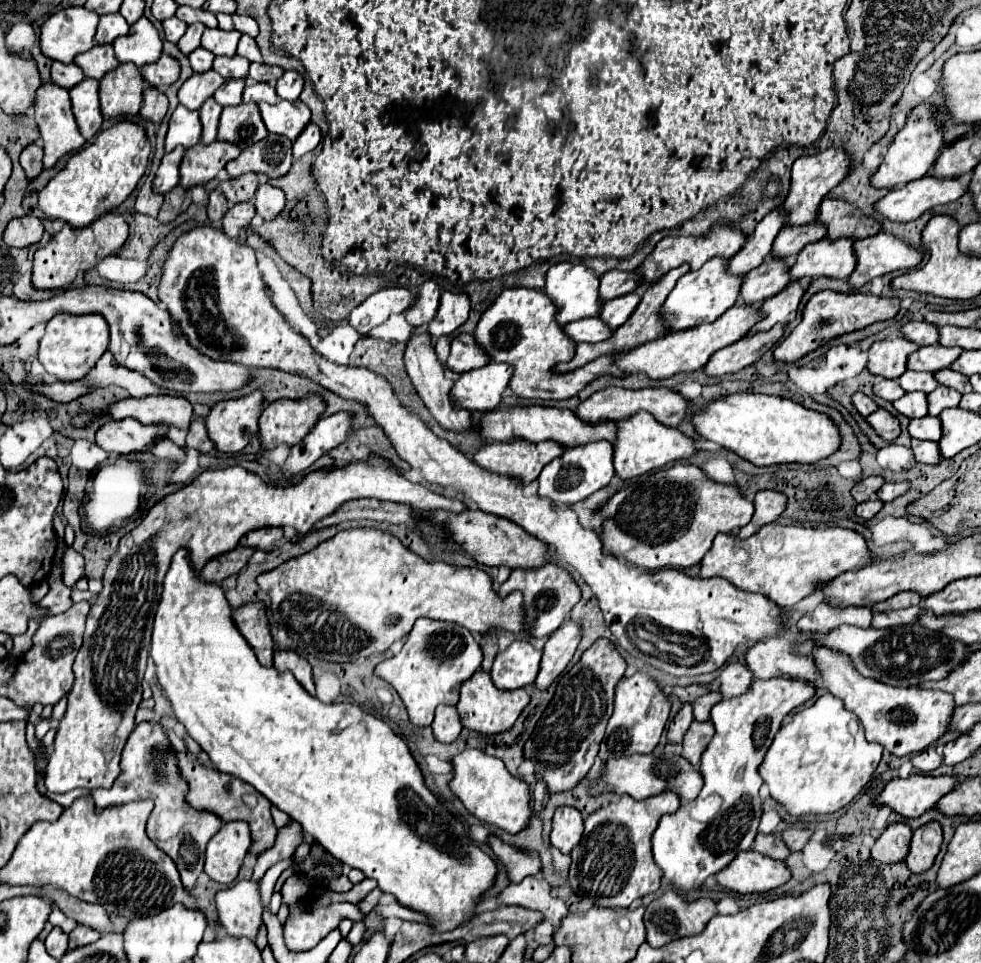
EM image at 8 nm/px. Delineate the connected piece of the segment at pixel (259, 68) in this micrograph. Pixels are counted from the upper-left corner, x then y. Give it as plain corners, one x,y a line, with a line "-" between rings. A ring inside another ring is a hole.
251,63
249,69
249,79
253,83
269,83
275,85
275,81
283,75
281,67
273,67
273,65
265,65
265,63

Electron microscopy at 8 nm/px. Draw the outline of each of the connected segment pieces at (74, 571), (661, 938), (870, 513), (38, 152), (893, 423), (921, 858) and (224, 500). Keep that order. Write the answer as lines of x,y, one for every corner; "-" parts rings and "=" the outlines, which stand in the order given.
65,544
65,555
63,557
63,563
63,582
68,587
74,588
76,582
84,574
84,558
80,554
75,552
71,546
=
667,891
661,897
653,899
647,909
645,909
645,929
647,929
647,943
651,947
663,947
673,939
687,937
687,935
697,935
705,929
709,919
717,915
715,901
713,899
697,899
697,901
685,901
679,897
675,891
=
871,499
871,501
865,501
865,503
859,503
857,509
855,509
855,515
861,517
861,519
871,519
877,515
877,511
883,507
883,503
879,499
=
31,143
29,147
23,149
21,153
21,167
25,171
25,177
27,181
33,181
39,177
39,173
43,171
43,149
35,143
=
877,409
875,413
871,413
869,417
867,417
867,423
875,429
875,433
881,437
881,439
885,439
885,441
895,441
897,437
899,437
899,421
891,415
891,413
887,413
885,409
=
931,821
923,827
919,827
915,833
913,833
913,841
911,841
911,851
905,859
907,863
907,869
915,875
931,869
931,865
935,863
935,857
941,849
941,827
939,823
=
375,457
367,463
351,463
343,469
321,469
315,473
309,473
299,483
289,487
273,487
263,483
257,475
245,471
243,467
227,467
217,471
205,471
201,473
191,485
179,489
173,495
167,495
159,503
155,503
147,517
141,521
139,527
135,527
131,533
127,533
121,543
117,555
111,557
105,577
103,577
103,591
99,593
97,601
91,605
91,611
87,615
87,625
83,633
83,645
75,657
73,673
75,673
75,685
67,695
67,711
65,717
59,723
53,751
49,755
47,775
45,775
45,787
53,793
67,793
77,787
85,789
107,789
113,785
117,775
121,773
119,757
123,751
123,745
129,737
129,733
135,727
135,713
141,703
141,683
143,683
143,671
149,657
151,641
147,637
153,629
153,617
159,605
163,577
171,565
173,555
177,549
187,549
195,573
201,573
201,567
211,561
211,557
219,557
219,553
229,553
239,545
239,539
255,529
261,527
285,527
291,525
297,529
297,533
307,533
311,525
323,517
329,517
335,513
343,503
357,499
357,495
393,495
393,497
377,497
381,501
393,501
393,503
405,503
411,505
419,513
429,511
451,511
461,513
465,505
457,499
439,495
423,485
415,485
399,475
399,471

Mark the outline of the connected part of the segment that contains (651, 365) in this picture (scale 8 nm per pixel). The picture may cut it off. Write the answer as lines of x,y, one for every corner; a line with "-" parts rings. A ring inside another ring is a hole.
737,301
715,323
699,325
699,327
685,329
685,331
667,333
661,339
649,341
647,345
635,347
629,353
621,355
617,359
617,365
619,365
619,369
623,369
629,375
631,373
645,373
651,379
667,379
667,377
677,375
677,373
691,373
691,371
697,371
697,369
705,367
709,357
715,351
719,351
719,349
743,339
759,319
761,319
761,305
745,305
745,303

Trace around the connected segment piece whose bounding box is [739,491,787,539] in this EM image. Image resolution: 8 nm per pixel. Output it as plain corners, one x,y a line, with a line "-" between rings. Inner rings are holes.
759,491
755,497
755,515
753,515
751,523
747,523
739,531
739,537
747,539
753,533
757,533
763,525
773,523
783,513
785,505
787,505
787,495
783,495
779,491

